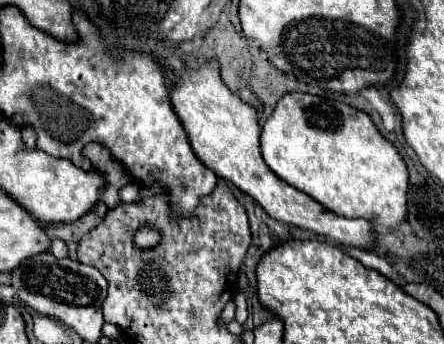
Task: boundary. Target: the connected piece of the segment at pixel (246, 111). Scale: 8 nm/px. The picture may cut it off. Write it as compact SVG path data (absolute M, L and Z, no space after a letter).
M215 62L201 64L197 70L187 68L181 74L167 72L167 78L177 82L175 92L171 92L171 102L175 114L179 116L187 132L193 152L203 164L207 164L209 170L215 172L217 178L233 182L241 192L257 200L263 210L279 222L299 226L349 248L359 248L367 252L375 250L375 232L371 222L345 218L327 210L323 204L319 204L305 192L285 184L265 166L259 152L259 124L255 110L249 104L243 104L221 82L219 66Z

